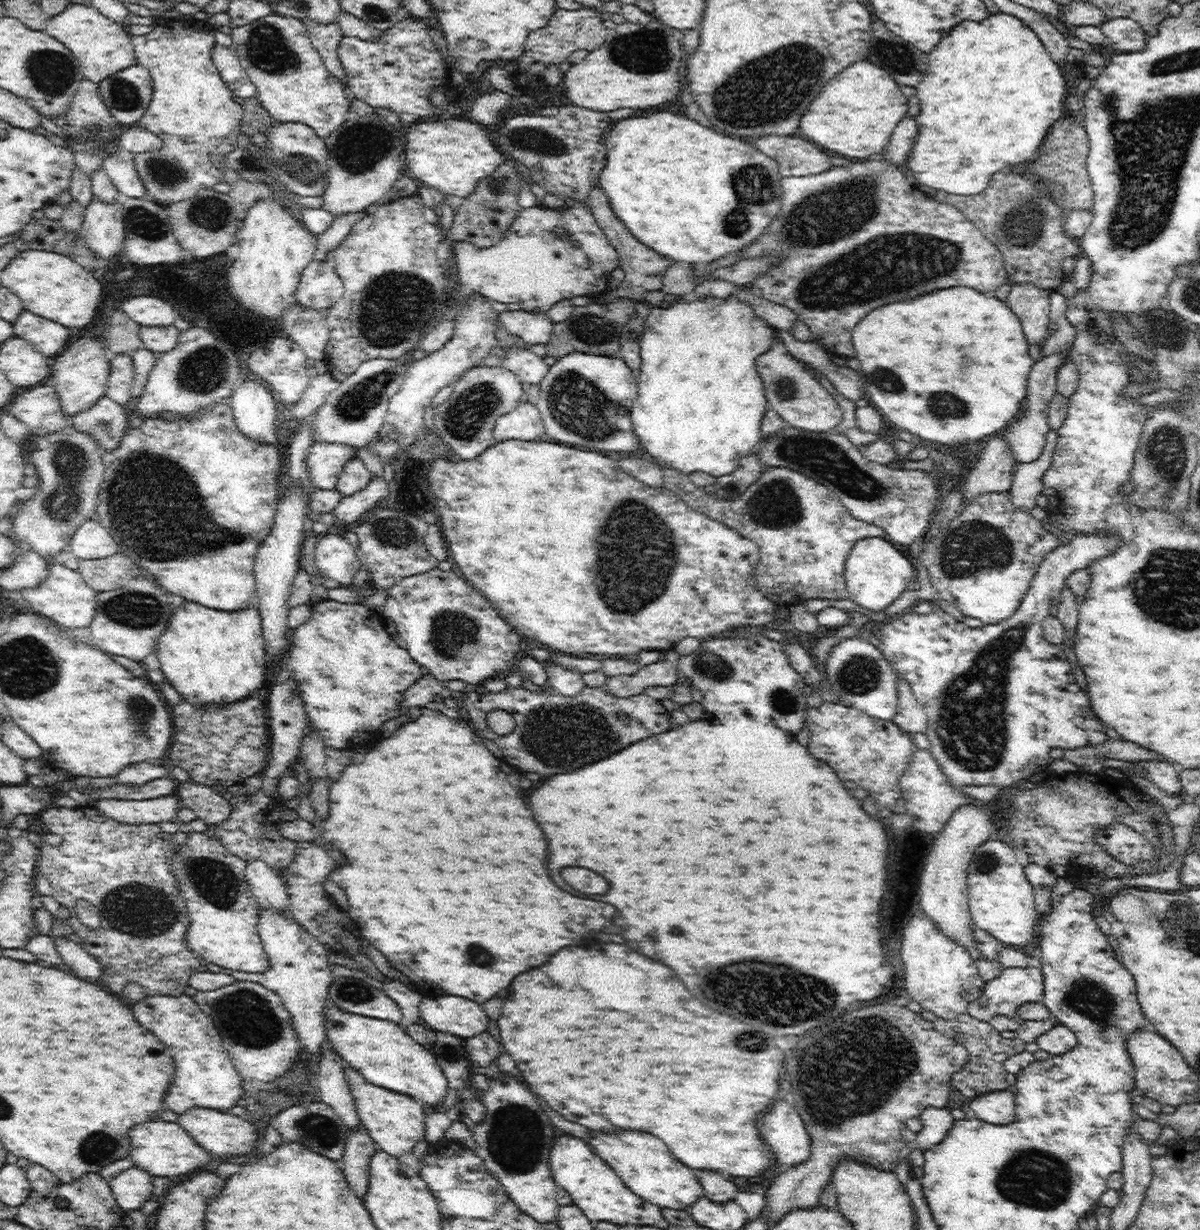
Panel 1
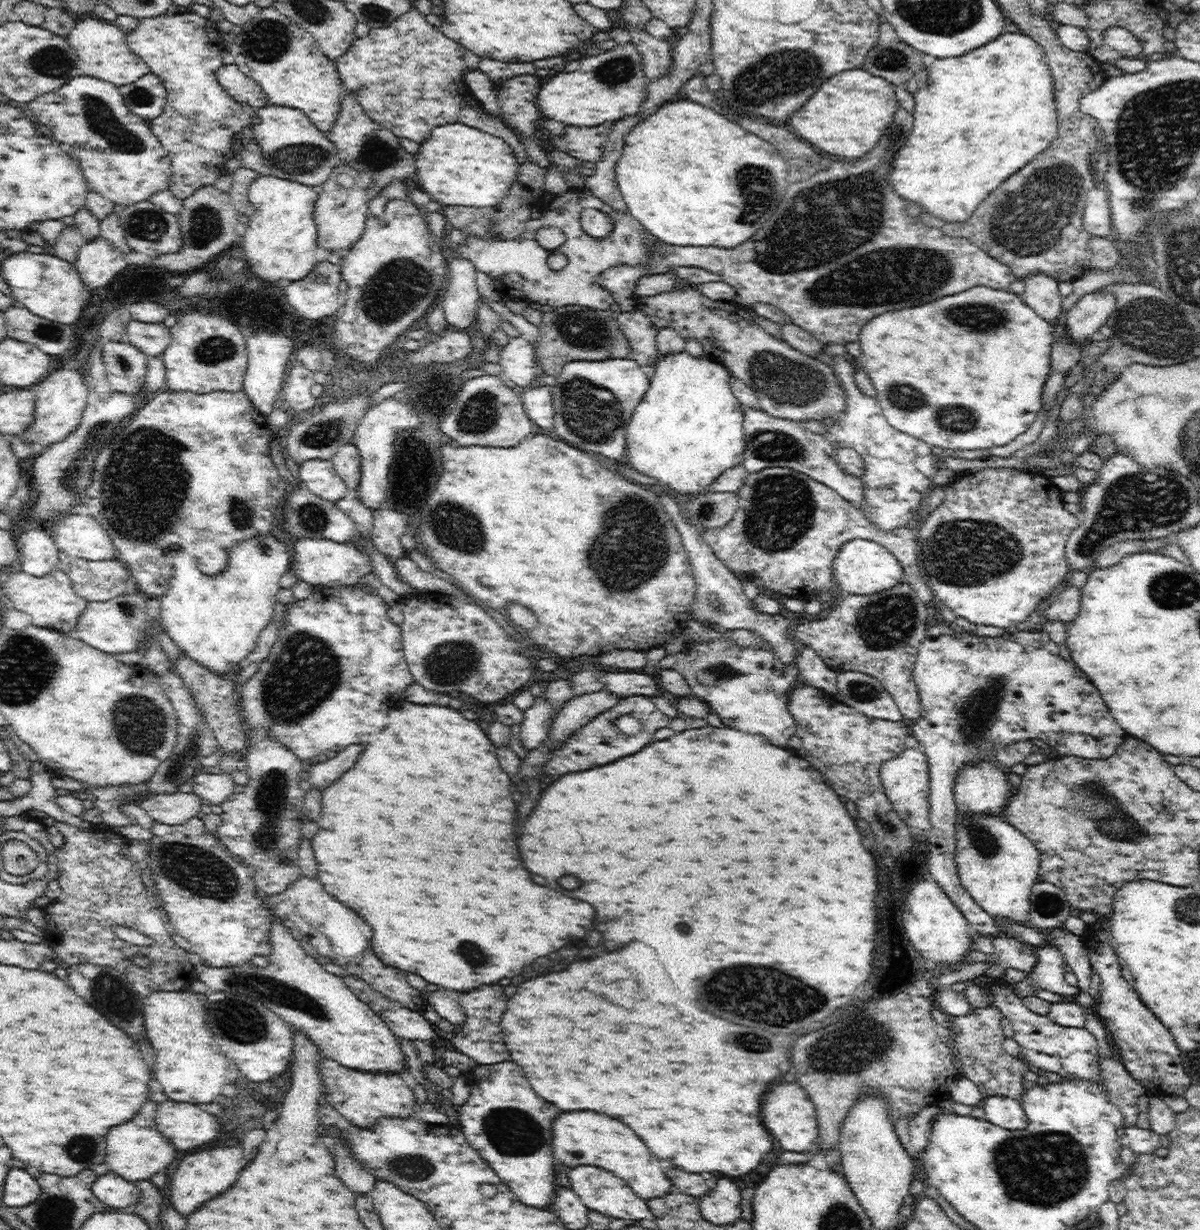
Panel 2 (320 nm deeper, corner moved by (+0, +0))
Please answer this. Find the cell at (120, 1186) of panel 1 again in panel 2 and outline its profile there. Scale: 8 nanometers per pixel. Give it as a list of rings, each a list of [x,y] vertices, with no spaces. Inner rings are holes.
[[[111,1170],[99,1176],[92,1186],[92,1191],[96,1198],[115,1210],[131,1209],[141,1197],[141,1191],[136,1182],[126,1181]]]

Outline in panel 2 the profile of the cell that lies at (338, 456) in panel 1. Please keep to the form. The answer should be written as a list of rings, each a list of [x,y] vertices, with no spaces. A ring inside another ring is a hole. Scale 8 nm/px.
[[[331,459],[306,460],[300,464],[299,474],[303,484],[324,500],[336,502],[348,492],[345,482],[336,472]]]

